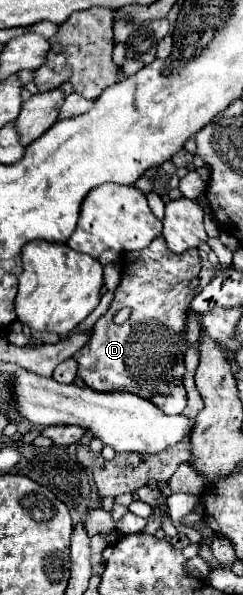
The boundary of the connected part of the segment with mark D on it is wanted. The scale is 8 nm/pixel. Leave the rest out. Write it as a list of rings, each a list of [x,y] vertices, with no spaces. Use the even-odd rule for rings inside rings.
[[[162,236],[154,238],[150,246],[146,246],[140,252],[126,252],[122,254],[122,280],[120,286],[114,292],[114,300],[110,304],[110,310],[94,324],[94,334],[88,340],[84,348],[80,348],[74,354],[74,360],[78,362],[78,376],[86,382],[86,386],[100,390],[100,392],[112,392],[112,390],[124,390],[132,392],[142,398],[152,398],[154,394],[164,394],[168,390],[170,382],[182,382],[184,378],[184,352],[186,352],[186,312],[190,308],[190,300],[196,292],[188,288],[190,280],[198,276],[202,270],[198,250],[186,250],[182,254],[172,254],[166,248],[166,242]],[[122,308],[132,308],[130,318],[118,326],[114,324],[114,314]]]

